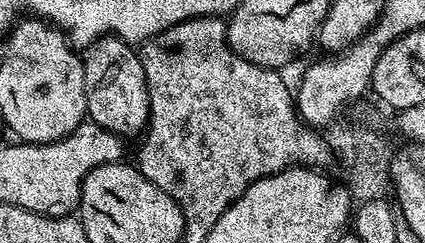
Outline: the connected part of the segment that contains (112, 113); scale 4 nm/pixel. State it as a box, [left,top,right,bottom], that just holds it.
[82,36,151,138]

